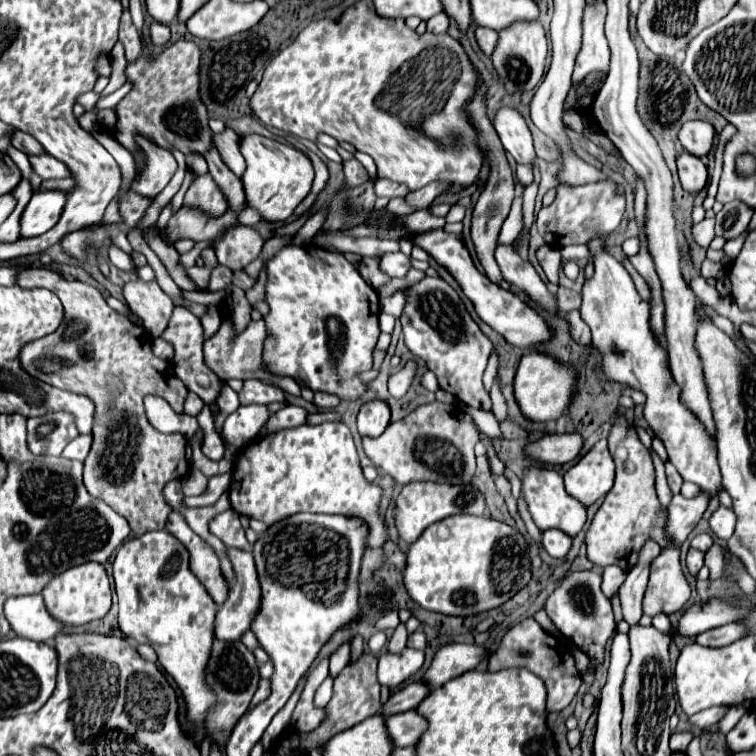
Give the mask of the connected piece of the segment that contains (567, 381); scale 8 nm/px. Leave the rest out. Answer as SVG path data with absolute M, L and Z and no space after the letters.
M525 353L519 361L513 379L513 395L521 413L531 421L551 421L559 419L575 395L575 369L571 365L559 363L545 353Z

